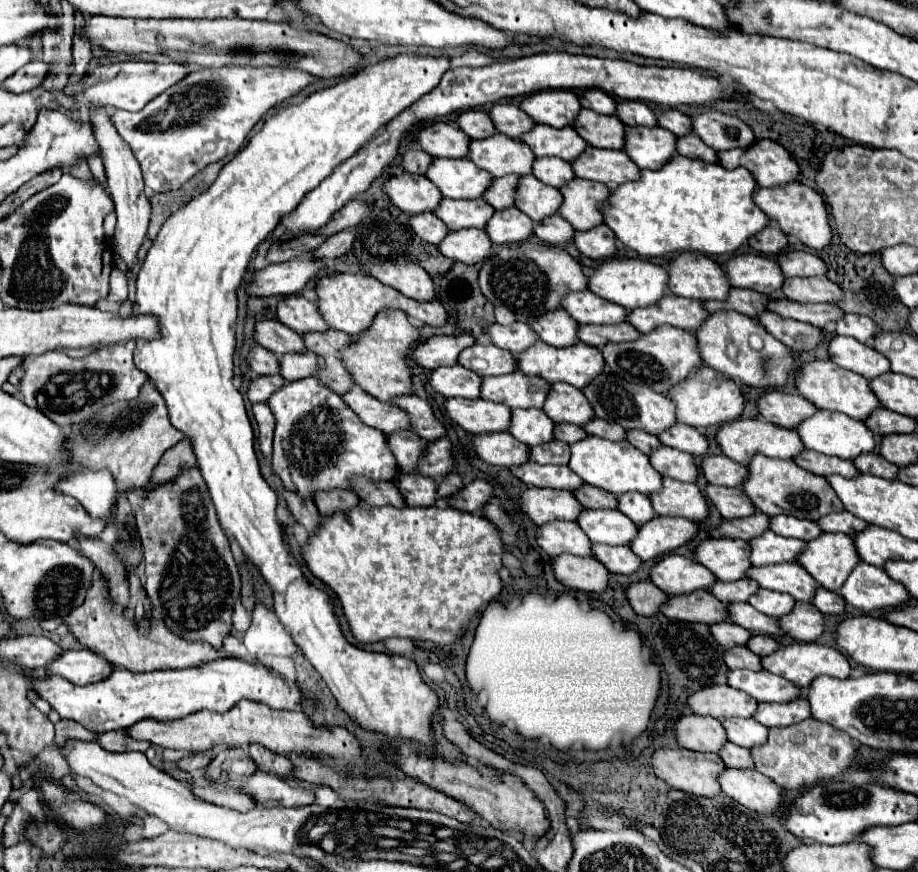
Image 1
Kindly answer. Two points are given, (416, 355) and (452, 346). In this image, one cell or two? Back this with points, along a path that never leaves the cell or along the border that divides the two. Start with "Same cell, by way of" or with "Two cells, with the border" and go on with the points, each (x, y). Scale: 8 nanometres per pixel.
Same cell, by way of (428, 355)

